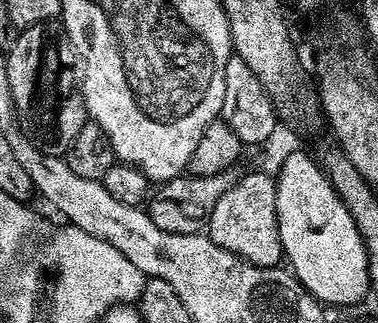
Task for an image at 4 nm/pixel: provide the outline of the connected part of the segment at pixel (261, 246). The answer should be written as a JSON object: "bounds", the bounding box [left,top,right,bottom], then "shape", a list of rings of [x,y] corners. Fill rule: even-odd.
{"bounds":[207,173,283,266],"shape":[[[242,173],[237,183],[219,196],[219,204],[215,204],[215,212],[211,212],[207,223],[209,239],[219,244],[219,248],[227,248],[227,252],[245,258],[256,266],[278,265],[282,261],[283,251],[277,231],[276,195],[277,180],[272,173]]]}

